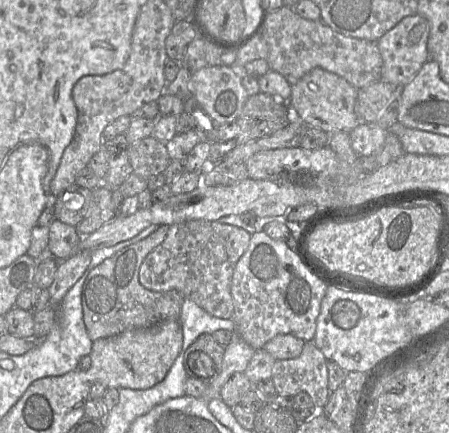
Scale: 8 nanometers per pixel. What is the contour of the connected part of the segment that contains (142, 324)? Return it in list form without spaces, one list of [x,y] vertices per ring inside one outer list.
[[[160,225],[144,239],[133,243],[91,270],[82,289],[82,314],[89,338],[96,341],[130,329],[146,329],[166,320],[179,320],[184,296],[177,290],[152,291],[139,280],[141,264],[165,239],[169,225]]]

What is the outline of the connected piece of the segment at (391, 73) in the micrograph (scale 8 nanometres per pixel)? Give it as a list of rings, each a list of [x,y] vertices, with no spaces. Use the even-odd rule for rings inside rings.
[[[419,13],[404,17],[392,29],[387,31],[377,41],[378,49],[383,60],[380,80],[400,87],[404,87],[411,82],[423,64],[429,59],[429,33],[429,22]]]

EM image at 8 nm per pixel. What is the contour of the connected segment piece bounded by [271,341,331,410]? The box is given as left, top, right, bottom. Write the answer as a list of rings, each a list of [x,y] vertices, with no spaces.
[[[313,341],[305,343],[298,357],[276,360],[271,379],[277,394],[295,396],[306,392],[317,410],[324,408],[331,393],[327,359]]]

